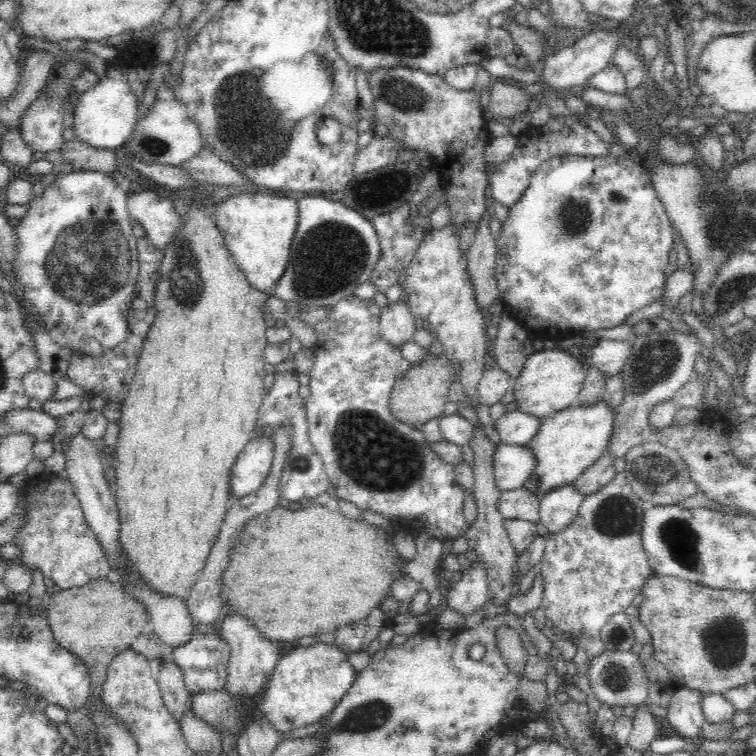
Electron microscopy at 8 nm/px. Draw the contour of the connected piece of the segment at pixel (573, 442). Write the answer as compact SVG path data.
M603 400L590 406L573 404L566 410L544 418L536 436L528 444L535 456L535 469L522 487L541 498L548 494L548 490L573 484L583 471L604 454L607 444L611 442L614 421L615 408Z

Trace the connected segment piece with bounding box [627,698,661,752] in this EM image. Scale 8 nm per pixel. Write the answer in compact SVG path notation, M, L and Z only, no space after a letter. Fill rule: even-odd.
M648 698L647 703L640 703L638 706L633 719L633 730L627 742L632 749L638 752L649 749L650 743L656 737L656 732L659 731L661 725L659 719L655 718L650 711L650 703L651 700Z

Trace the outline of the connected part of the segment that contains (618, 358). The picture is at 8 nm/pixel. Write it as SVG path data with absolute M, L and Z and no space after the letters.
M600 339L592 348L589 366L595 366L608 379L619 374L630 356L630 340Z

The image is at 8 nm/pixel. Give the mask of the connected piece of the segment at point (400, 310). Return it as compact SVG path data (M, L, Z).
M401 299L380 310L380 332L382 338L394 346L402 346L412 339L416 332L416 317Z

